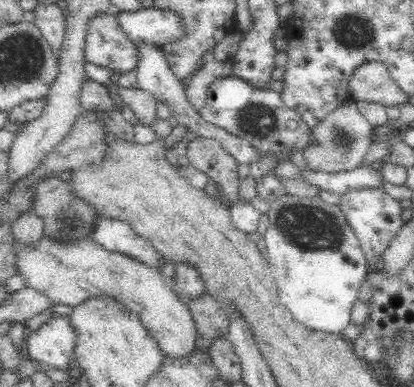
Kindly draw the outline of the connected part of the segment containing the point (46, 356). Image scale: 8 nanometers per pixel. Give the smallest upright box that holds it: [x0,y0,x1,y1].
[27,315,77,370]

